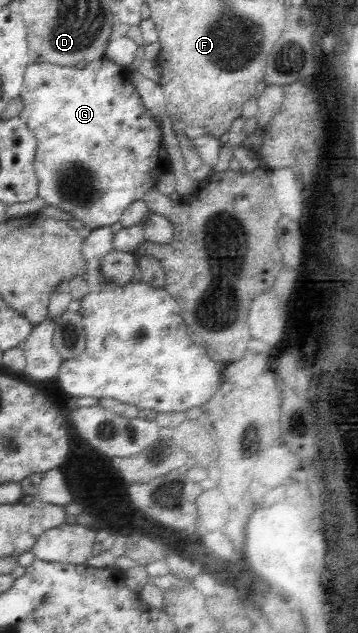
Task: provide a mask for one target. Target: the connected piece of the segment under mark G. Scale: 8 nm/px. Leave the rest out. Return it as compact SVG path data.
M105 57L93 60L82 69L78 69L75 66L67 67L52 63L30 63L24 73L24 82L20 93L24 106L20 116L34 133L35 138L37 138L35 174L39 179L38 196L45 201L47 206L53 206L71 213L75 220L82 221L89 230L120 222L123 213L127 211L127 207L131 203L135 203L135 201L143 200L145 192L156 186L159 178L170 169L168 156L164 151L161 126L159 126L159 122L151 116L150 111L144 106L141 96L131 83L130 74L131 72L127 67L111 62Z

